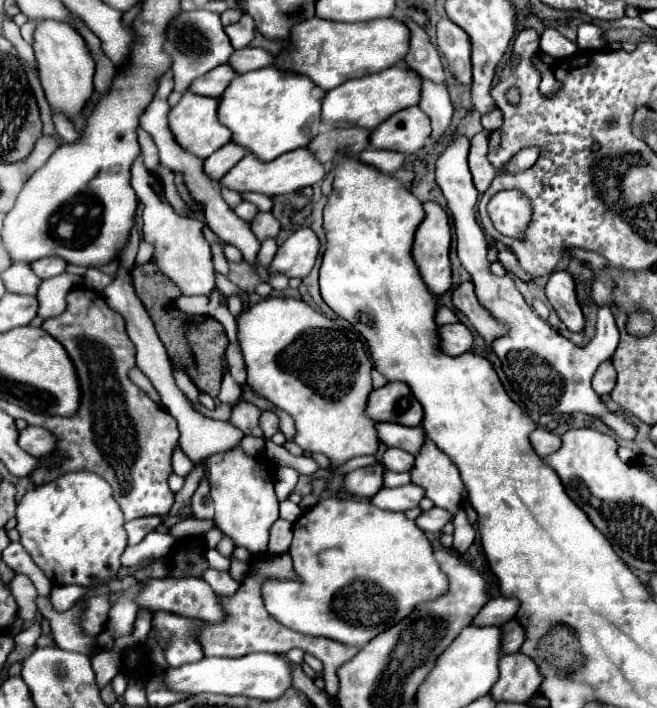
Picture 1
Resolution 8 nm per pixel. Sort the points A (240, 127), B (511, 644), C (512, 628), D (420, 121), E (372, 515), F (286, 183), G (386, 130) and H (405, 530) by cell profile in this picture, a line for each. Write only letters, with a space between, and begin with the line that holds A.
A
B C
D G
E H
F

